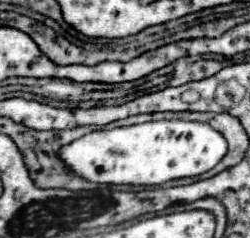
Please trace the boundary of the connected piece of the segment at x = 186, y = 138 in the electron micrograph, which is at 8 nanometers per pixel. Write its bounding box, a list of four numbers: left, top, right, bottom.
[59,119,225,185]

